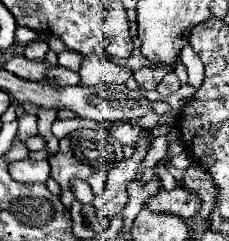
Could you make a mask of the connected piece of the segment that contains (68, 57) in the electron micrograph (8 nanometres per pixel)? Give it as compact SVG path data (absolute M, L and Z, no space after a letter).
M62 50L60 54L58 54L58 64L60 66L66 66L66 68L72 68L72 70L76 70L78 72L78 68L80 68L80 64L82 64L82 54L80 52L76 52L76 50Z

